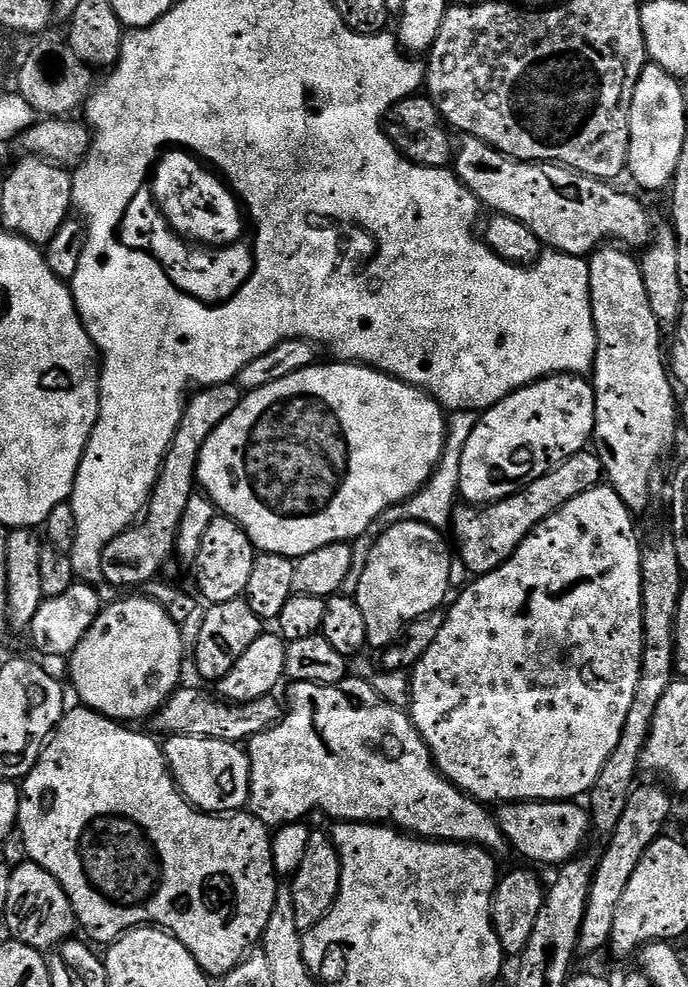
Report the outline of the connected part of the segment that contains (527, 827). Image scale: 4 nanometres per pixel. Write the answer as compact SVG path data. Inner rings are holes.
M525 800L514 804L500 804L494 815L505 841L518 855L533 860L528 861L533 865L559 866L581 855L583 848L580 847L590 833L590 812L581 804L566 800Z

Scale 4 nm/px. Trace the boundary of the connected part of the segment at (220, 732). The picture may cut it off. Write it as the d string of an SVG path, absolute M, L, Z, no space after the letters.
M177 688L175 694L166 701L152 717L150 724L161 732L161 737L169 736L201 736L214 738L222 742L240 744L252 736L262 734L280 721L286 708L283 703L276 701L275 695L254 698L245 704L229 702L219 695L207 696L200 688Z

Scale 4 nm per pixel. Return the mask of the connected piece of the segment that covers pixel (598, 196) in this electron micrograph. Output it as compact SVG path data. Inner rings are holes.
M464 138L461 141L454 152L454 171L461 184L476 195L485 209L493 208L493 213L509 216L530 226L541 245L548 247L549 244L568 256L587 257L605 242L615 242L628 250L640 250L651 241L654 231L652 216L644 209L643 202L635 200L630 193L619 192L611 183L583 176L558 164L517 162L481 140Z

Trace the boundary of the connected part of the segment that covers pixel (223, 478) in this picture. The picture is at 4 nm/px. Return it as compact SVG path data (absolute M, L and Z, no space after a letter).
M317 362L306 370L298 370L298 374L289 374L279 382L270 382L270 386L262 386L258 390L241 395L240 405L206 438L206 446L202 446L200 461L196 467L196 478L203 495L208 496L223 515L246 530L250 542L260 552L282 554L299 558L318 550L322 546L356 542L360 535L367 533L372 522L388 507L404 503L408 497L415 495L431 478L436 464L443 454L446 437L446 412L427 392L421 392L413 384L403 384L377 368L369 368L359 362Z

